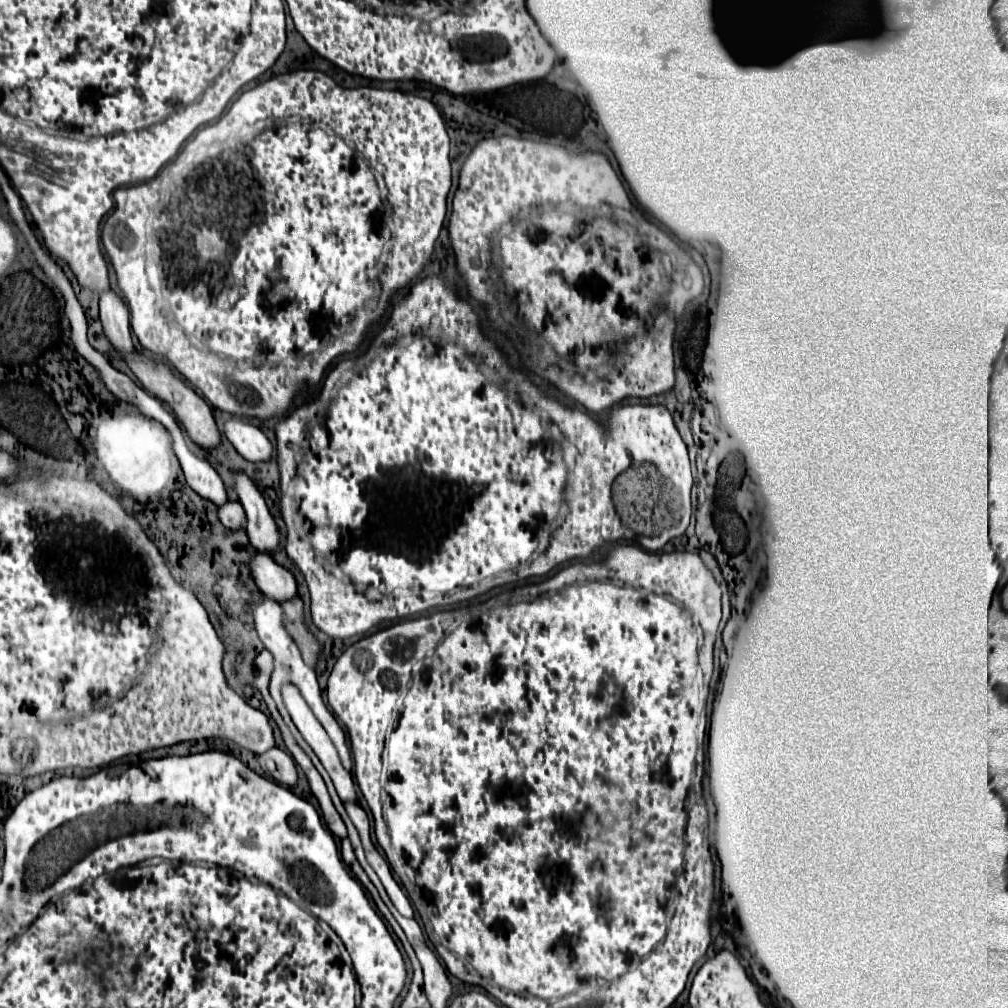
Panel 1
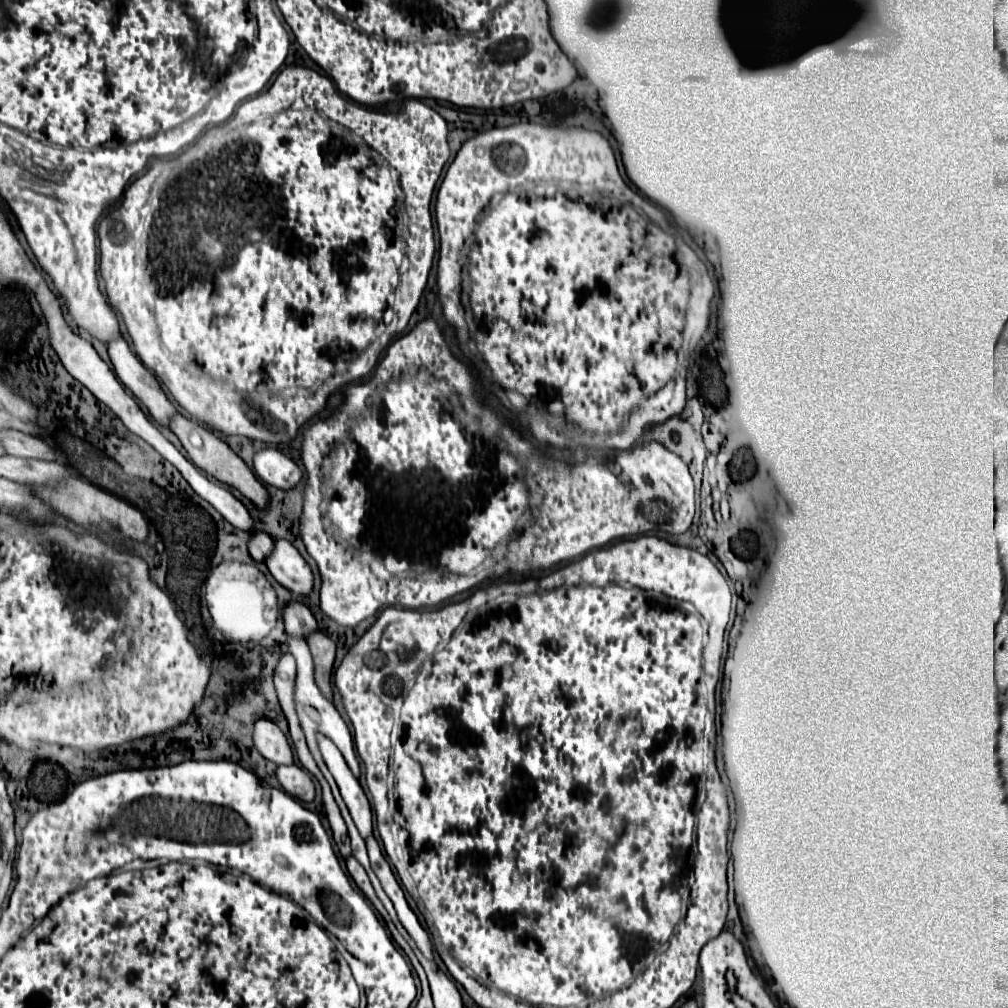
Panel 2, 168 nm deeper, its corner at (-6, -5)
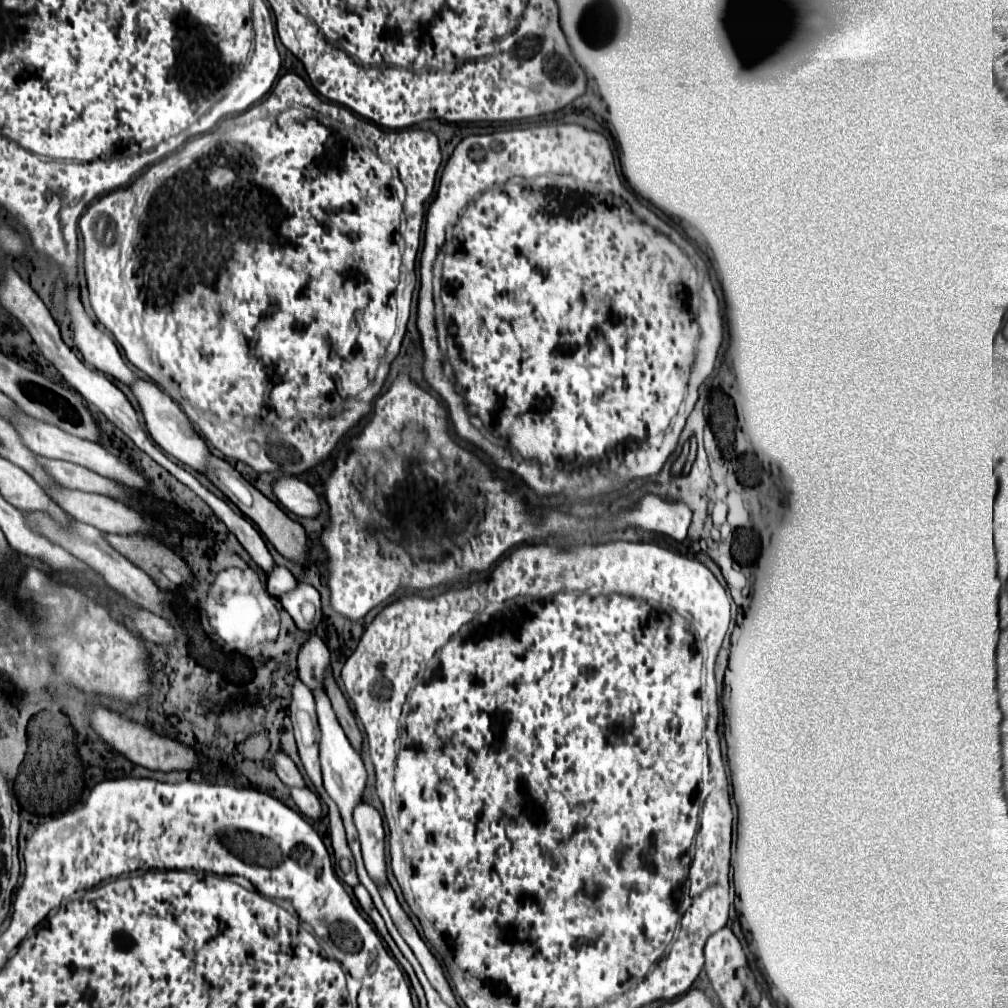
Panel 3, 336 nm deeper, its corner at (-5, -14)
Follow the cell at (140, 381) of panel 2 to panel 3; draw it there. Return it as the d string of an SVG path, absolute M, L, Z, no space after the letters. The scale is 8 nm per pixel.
M136 380L132 384L132 392L136 396L136 400L140 402L142 408L142 416L146 422L146 428L152 436L152 440L170 456L174 456L176 460L180 460L182 464L188 464L192 470L204 474L208 470L208 458L210 458L210 450L206 446L206 442L200 438L200 434L192 428L190 420L186 418L186 414L180 410L180 406L168 396L164 394L154 382L150 380Z

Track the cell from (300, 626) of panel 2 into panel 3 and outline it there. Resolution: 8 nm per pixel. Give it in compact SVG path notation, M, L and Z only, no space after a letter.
M312 636L300 650L298 654L298 674L300 680L314 692L314 690L324 690L324 680L326 680L326 670L330 666L330 652L326 644L318 638Z

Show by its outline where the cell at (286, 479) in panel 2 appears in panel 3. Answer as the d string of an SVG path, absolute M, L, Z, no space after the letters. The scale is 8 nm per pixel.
M284 476L274 482L274 494L292 514L300 518L316 518L322 510L318 494L296 476Z

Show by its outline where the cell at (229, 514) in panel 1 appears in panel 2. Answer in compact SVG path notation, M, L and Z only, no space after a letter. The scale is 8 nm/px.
M253 531L249 535L249 553L255 561L263 561L267 557L267 549L271 549L271 537L265 531Z

